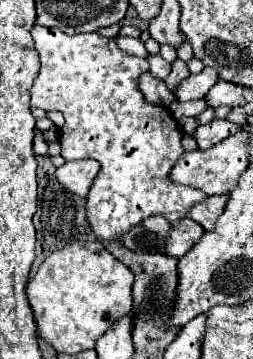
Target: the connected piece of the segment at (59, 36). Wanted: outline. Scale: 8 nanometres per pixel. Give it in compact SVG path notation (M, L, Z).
M34 24L32 38L40 54L40 72L30 88L30 104L44 110L60 110L64 114L64 126L60 128L60 144L64 160L92 158L100 162L100 172L86 196L86 218L96 238L104 244L120 242L136 224L148 216L164 216L170 224L186 218L196 202L208 198L194 186L182 186L170 180L172 166L184 154L182 132L174 126L174 116L168 108L146 102L138 88L138 76L148 72L148 60L128 56L118 50L114 38L104 38L96 32L68 36L58 28Z

